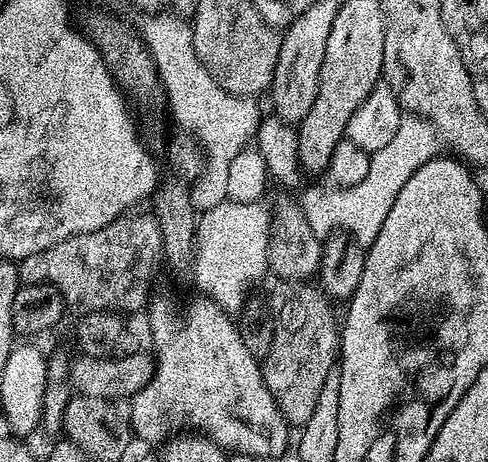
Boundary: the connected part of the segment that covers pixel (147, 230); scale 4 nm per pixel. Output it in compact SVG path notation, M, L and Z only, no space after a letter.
M127 211L96 231L72 235L44 251L36 251L36 255L28 255L17 262L19 282L57 287L78 315L105 309L123 314L140 312L151 300L150 288L158 268L163 268L164 258L157 219L153 212L138 212L142 211Z

